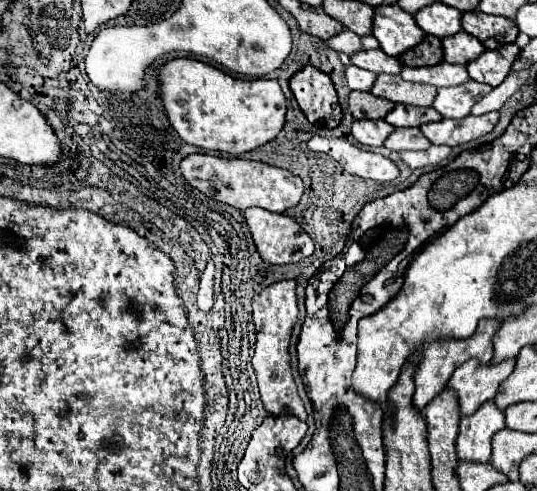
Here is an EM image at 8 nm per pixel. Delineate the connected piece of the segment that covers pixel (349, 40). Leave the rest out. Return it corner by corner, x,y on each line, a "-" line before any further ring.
343,30
337,36
327,40
329,48
333,48
335,52
343,52
347,56
353,56
355,52
361,50
369,50
369,48
379,48
379,42
375,36
357,36
351,30

